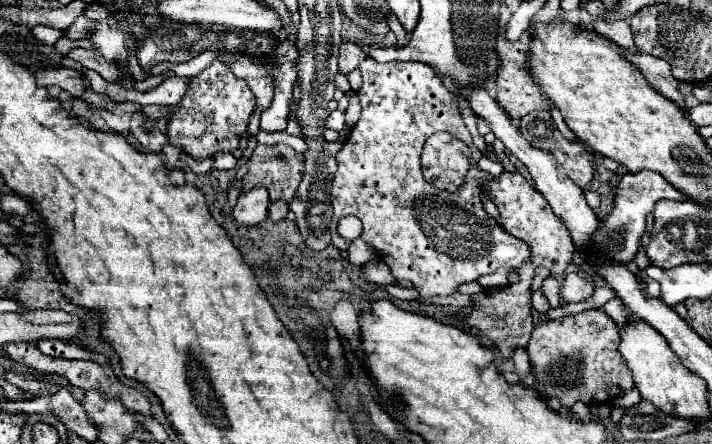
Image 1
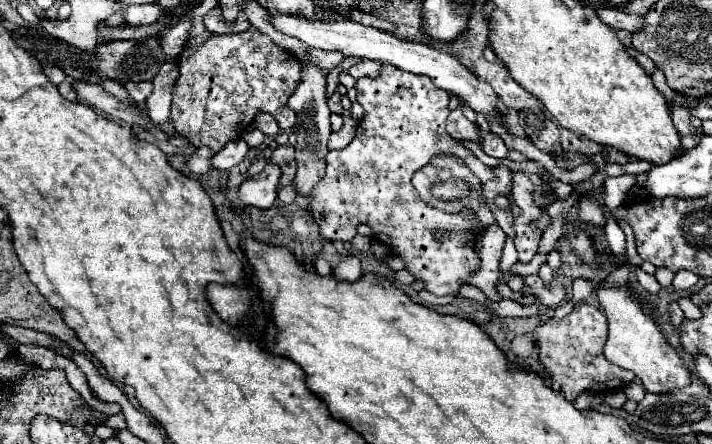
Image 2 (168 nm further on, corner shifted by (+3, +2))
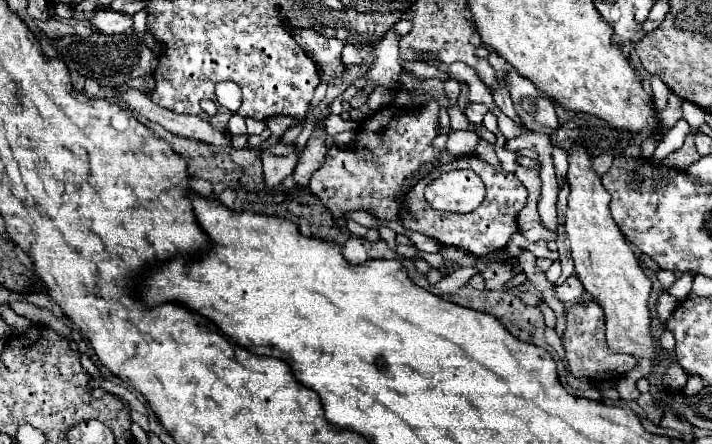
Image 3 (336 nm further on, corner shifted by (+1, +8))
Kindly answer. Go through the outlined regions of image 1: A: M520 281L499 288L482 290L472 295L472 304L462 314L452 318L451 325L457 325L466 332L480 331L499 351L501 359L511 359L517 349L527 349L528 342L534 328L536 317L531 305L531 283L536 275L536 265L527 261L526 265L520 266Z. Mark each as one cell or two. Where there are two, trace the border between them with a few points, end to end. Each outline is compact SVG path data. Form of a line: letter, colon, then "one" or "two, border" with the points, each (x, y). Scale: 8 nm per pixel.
A: one

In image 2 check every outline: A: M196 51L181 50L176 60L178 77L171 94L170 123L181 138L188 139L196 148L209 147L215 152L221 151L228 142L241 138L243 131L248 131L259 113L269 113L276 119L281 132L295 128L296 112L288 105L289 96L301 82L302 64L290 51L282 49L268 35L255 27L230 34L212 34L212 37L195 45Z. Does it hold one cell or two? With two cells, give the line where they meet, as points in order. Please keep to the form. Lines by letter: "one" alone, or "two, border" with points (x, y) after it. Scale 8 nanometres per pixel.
A: one

